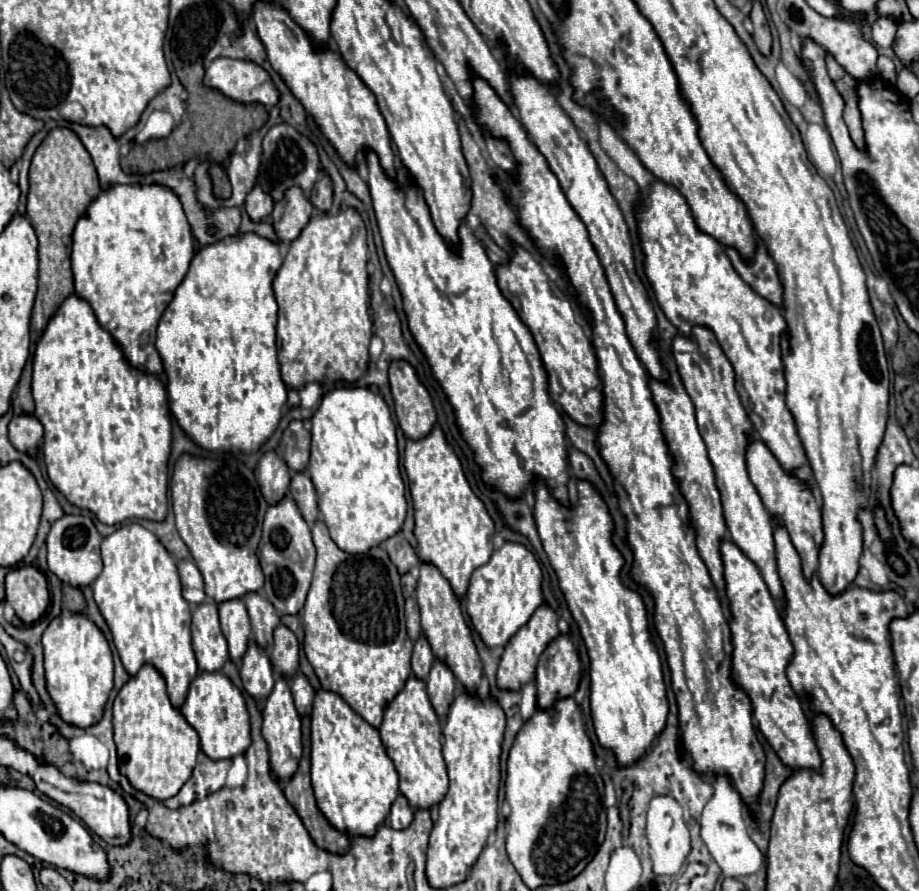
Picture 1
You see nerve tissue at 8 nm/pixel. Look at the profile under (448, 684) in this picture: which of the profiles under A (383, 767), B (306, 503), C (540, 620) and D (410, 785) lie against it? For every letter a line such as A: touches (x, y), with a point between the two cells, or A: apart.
A: apart
B: apart
C: apart
D: touches (430, 702)

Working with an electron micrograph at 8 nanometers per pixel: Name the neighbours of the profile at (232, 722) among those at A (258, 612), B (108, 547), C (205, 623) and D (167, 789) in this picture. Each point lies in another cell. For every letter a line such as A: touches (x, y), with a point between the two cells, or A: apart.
A: apart
B: touches (188, 688)
C: touches (209, 670)
D: touches (192, 726)

